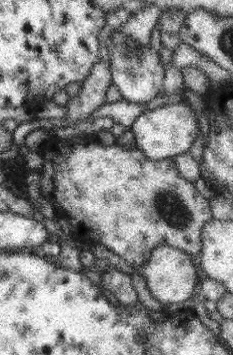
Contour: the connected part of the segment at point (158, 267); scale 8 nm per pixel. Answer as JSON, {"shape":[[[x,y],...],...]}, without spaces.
{"shape":[[[169,245],[156,246],[139,272],[152,296],[163,305],[189,300],[199,282],[194,259]]]}

